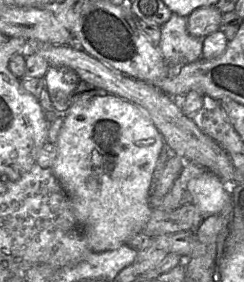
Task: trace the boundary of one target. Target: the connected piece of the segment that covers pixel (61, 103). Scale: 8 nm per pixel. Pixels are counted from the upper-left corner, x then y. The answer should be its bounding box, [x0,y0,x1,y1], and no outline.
[44,67,94,117]

